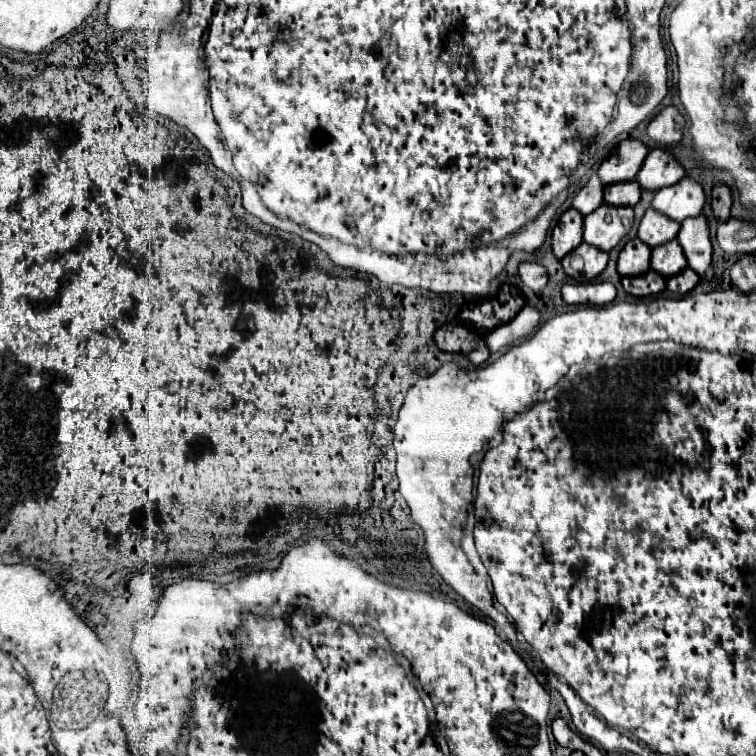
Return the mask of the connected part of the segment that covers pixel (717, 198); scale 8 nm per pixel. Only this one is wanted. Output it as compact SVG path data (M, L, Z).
M715 184L715 186L713 186L713 200L711 200L711 206L713 206L713 214L715 214L721 222L729 220L731 204L733 204L733 198L731 198L729 186L727 186L727 184Z

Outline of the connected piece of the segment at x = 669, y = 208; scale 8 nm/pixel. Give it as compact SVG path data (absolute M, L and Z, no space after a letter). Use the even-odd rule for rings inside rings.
M685 176L677 184L657 190L651 206L661 214L677 222L683 222L687 216L699 216L703 204L705 204L705 192L701 184Z

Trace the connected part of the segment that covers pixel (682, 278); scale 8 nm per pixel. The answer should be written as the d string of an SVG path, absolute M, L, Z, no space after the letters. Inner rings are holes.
M685 268L679 274L667 278L667 290L675 292L675 294L687 294L697 286L699 280L701 280L701 276L697 272L693 272L691 268Z

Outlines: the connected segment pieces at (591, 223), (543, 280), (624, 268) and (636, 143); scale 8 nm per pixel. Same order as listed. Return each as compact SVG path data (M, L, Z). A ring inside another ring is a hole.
M601 204L595 212L585 216L583 240L605 252L609 252L631 228L633 208L631 206L609 206ZM611 216L611 220L605 220Z
M521 262L519 264L519 276L525 286L529 286L533 292L541 292L547 284L547 270L545 266L537 262Z
M633 238L625 244L625 248L619 254L617 272L621 276L639 276L649 270L649 258L651 258L651 248L639 238Z
M627 138L619 142L617 150L601 164L599 178L603 184L615 184L615 182L627 182L637 176L641 170L641 164L647 156L649 148L641 140Z

